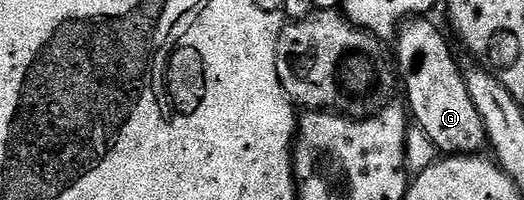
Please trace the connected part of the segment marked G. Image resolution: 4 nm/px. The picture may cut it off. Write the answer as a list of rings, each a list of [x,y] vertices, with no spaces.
[[[413,18],[404,23],[395,38],[395,64],[400,75],[404,77],[403,92],[409,95],[408,111],[415,121],[416,127],[422,128],[435,142],[438,153],[441,154],[477,154],[486,147],[485,127],[483,118],[479,118],[479,110],[475,110],[475,102],[471,102],[471,94],[467,94],[467,82],[463,68],[457,65],[453,57],[453,48],[447,37],[441,33],[437,24],[432,24],[429,18]]]

